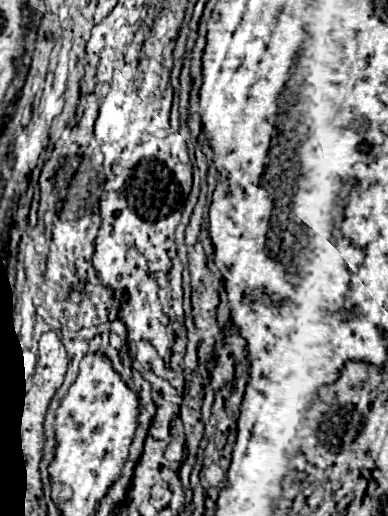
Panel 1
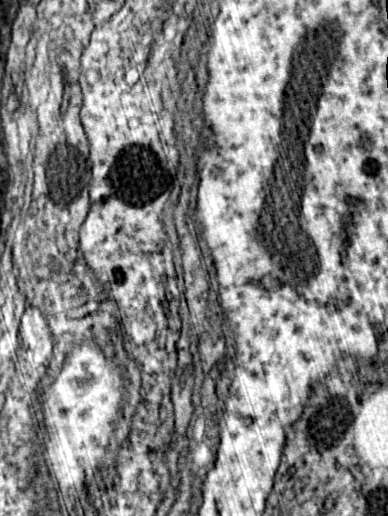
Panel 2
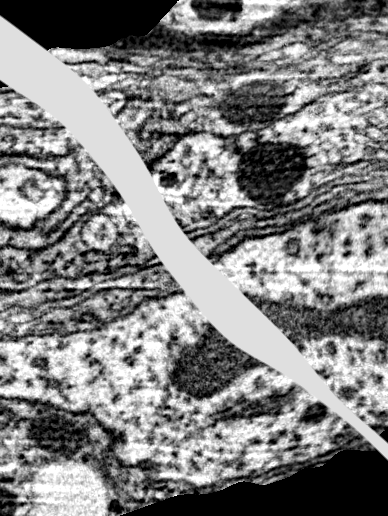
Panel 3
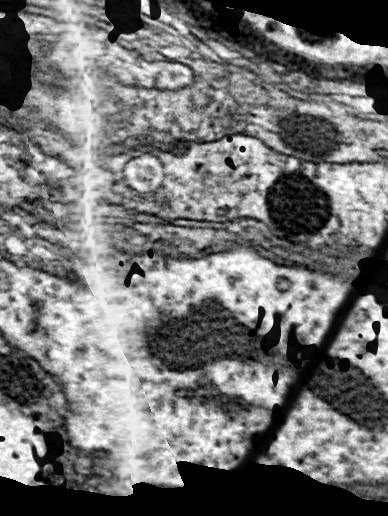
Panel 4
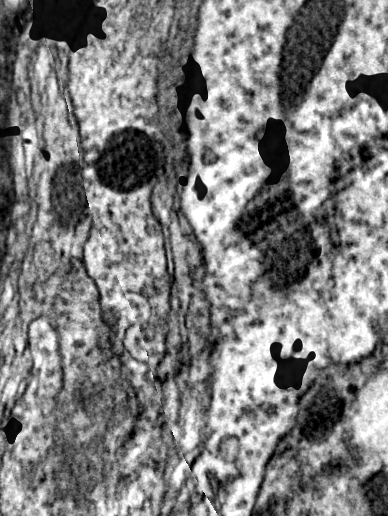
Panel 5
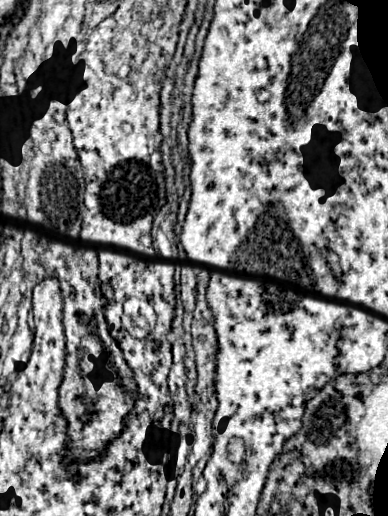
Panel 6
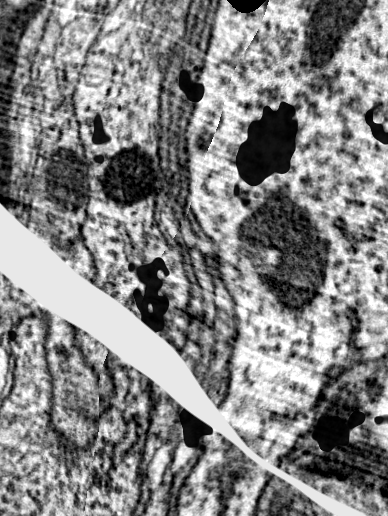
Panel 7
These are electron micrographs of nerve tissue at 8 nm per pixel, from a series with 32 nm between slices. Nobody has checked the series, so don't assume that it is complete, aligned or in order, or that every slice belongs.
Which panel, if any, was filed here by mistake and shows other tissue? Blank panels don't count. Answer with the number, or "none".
none

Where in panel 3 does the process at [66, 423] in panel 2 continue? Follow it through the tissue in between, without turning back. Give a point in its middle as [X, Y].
[13, 194]

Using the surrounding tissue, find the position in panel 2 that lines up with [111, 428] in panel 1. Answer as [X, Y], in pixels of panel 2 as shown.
[99, 413]

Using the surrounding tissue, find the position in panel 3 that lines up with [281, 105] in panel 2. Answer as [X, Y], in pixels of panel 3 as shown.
[364, 300]

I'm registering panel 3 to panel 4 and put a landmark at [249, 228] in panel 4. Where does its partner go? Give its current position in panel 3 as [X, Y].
[239, 216]

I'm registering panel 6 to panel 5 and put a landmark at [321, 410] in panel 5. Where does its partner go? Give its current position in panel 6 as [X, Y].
[326, 415]

